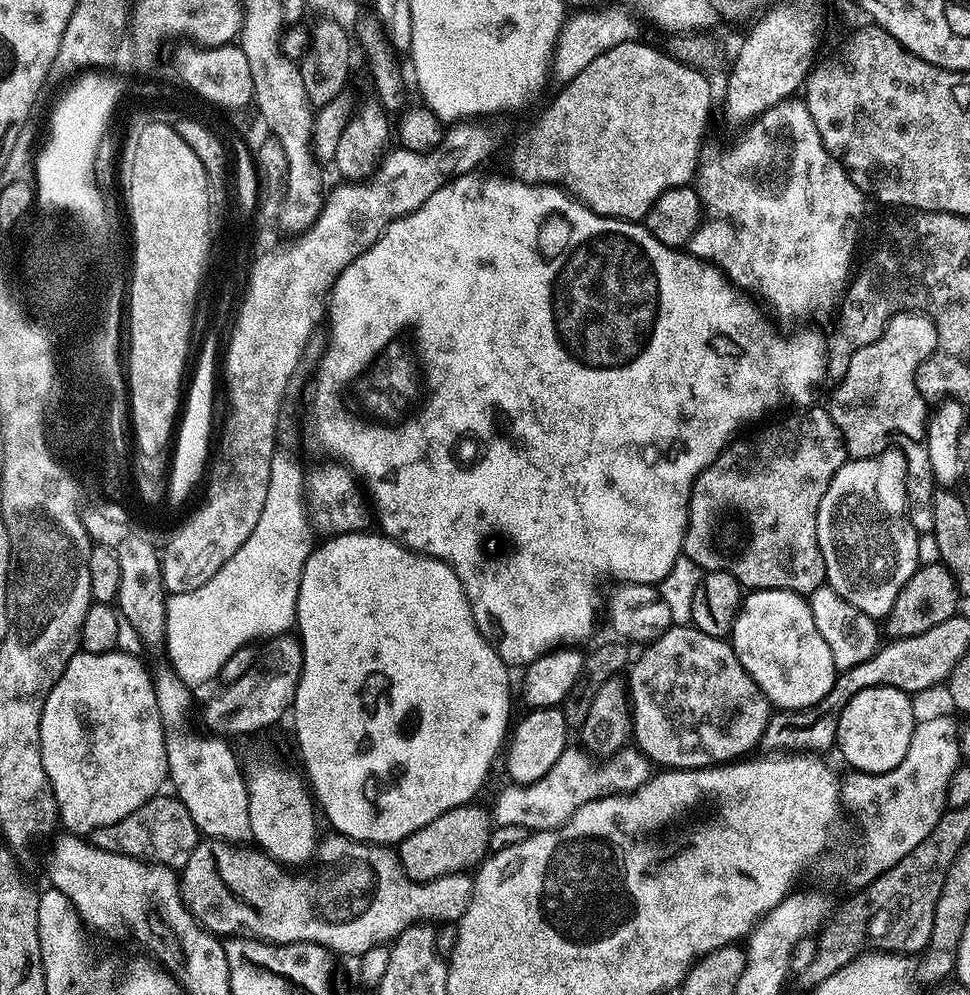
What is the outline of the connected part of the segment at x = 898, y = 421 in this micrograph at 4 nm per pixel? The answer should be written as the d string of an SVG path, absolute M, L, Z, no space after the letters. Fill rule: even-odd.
M899 312L884 328L884 333L870 346L862 346L850 358L850 366L846 366L846 378L831 389L832 401L826 404L828 413L834 418L838 430L844 439L844 445L849 457L853 460L865 460L876 455L885 446L895 446L904 454L904 461L908 463L908 517L917 534L931 532L934 526L934 506L932 495L938 490L938 485L932 467L930 454L926 443L928 417L930 408L920 393L920 386L916 382L916 372L920 363L936 351L938 334L934 322L928 316L918 312Z

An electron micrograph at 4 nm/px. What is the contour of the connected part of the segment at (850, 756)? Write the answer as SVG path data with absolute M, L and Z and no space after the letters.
M867 688L842 710L838 718L835 747L840 748L849 769L870 774L882 774L894 770L906 750L910 750L910 738L918 723L918 715L912 709L913 697L897 688Z

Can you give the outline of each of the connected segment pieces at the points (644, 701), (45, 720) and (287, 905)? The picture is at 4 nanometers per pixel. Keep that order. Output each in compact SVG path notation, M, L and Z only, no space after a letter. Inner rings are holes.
M673 626L643 648L644 653L637 660L635 657L627 669L626 683L632 702L634 744L649 761L660 764L664 770L710 768L739 761L759 745L774 708L758 682L738 662L738 654L727 639L711 636L694 626Z
M78 650L70 658L70 662L66 666L66 670L62 674L62 678L58 678L58 682L50 690L50 694L46 698L46 706L42 710L42 718L40 719L40 753L42 754L42 766L48 775L48 781L52 787L52 793L56 799L56 811L58 820L61 825L64 824L69 833L73 836L81 838L87 837L96 831L97 828L105 828L114 822L118 822L122 818L126 818L126 814L130 814L134 810L138 810L138 806L142 806L151 798L161 791L160 788L165 786L168 780L168 768L166 758L166 742L163 736L162 718L158 714L158 702L154 694L154 686L149 669L144 669L144 664L139 655L132 655L128 652L114 651L103 652L102 654L90 654L89 652Z
M331 834L319 841L316 845L314 859L311 861L309 872L300 872L304 870L289 870L285 865L278 860L273 860L267 852L261 850L259 847L251 846L252 848L244 848L248 846L241 846L239 843L229 843L224 839L201 839L200 843L196 845L194 854L190 854L190 858L185 862L182 869L182 895L184 903L187 904L189 910L193 915L206 914L206 908L210 908L210 904L216 902L218 898L218 906L220 906L220 890L218 894L212 894L214 886L216 888L226 888L228 894L236 894L238 902L242 904L240 908L244 910L236 910L236 918L232 920L232 924L238 920L242 922L242 930L247 924L254 926L254 931L251 933L253 937L259 938L269 944L320 944L323 948L327 948L333 954L341 952L344 956L352 956L352 958L359 957L360 953L370 950L379 944L387 945L389 942L395 941L396 937L403 934L406 929L412 924L419 924L421 922L459 922L462 914L468 909L468 903L472 897L472 882L473 877L468 874L457 874L454 876L443 876L437 880L431 880L425 884L420 884L416 880L411 880L409 876L404 873L404 868L400 864L400 857L391 847L383 844L368 844L365 840L352 840L349 836L341 836L339 834Z

